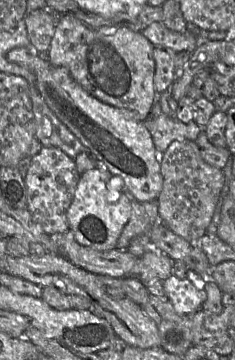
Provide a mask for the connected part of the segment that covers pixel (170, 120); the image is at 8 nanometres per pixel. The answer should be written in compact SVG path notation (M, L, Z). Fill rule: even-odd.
M158 98L154 102L151 116L145 121L157 152L164 153L173 141L195 141L204 131L195 121L184 124L175 117L165 115L160 109Z

